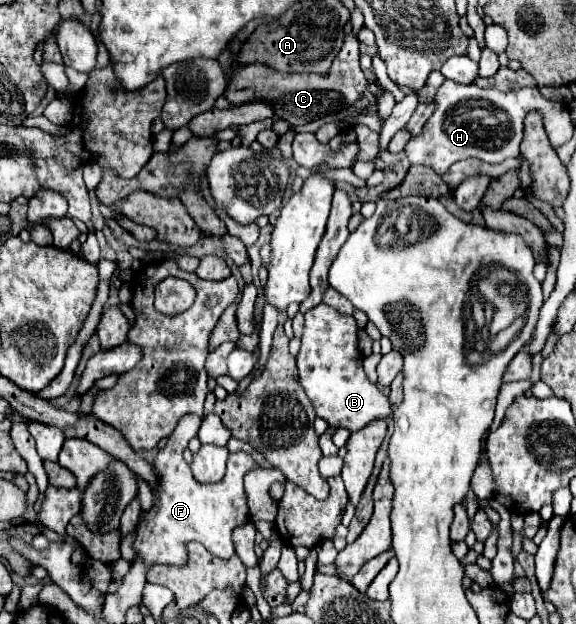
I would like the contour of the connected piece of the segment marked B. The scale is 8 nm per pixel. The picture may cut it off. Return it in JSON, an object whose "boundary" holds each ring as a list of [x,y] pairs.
{"boundary":[[[318,304],[306,312],[302,348],[298,354],[300,382],[314,404],[320,418],[330,426],[340,426],[350,432],[360,430],[376,418],[392,416],[392,404],[362,370],[362,354],[358,350],[358,326],[352,316],[340,314],[328,304]]]}

